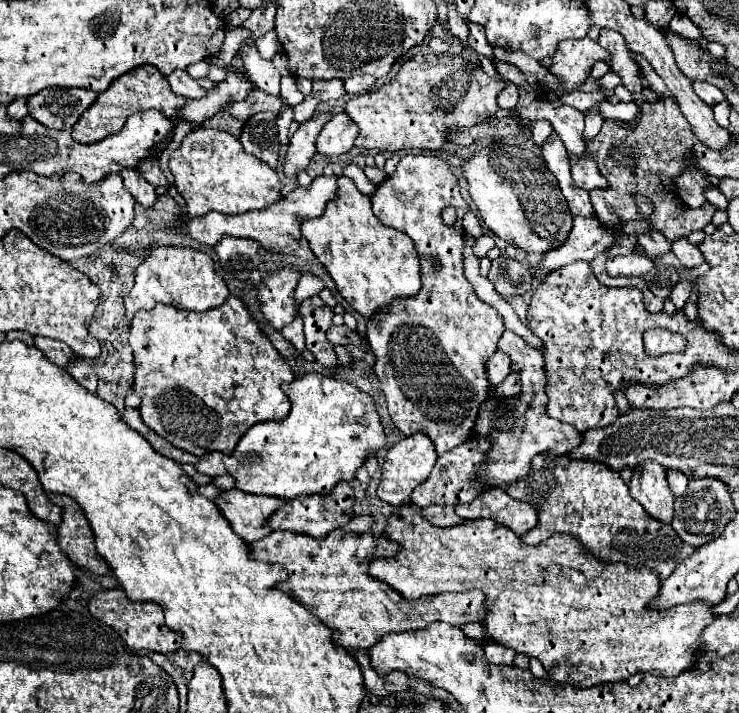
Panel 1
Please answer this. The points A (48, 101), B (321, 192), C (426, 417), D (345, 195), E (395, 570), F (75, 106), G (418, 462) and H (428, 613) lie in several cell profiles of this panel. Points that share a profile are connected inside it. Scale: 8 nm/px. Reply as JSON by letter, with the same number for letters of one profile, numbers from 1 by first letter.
{"A":1,"B":2,"C":3,"D":4,"E":5,"F":1,"G":6,"H":7}

